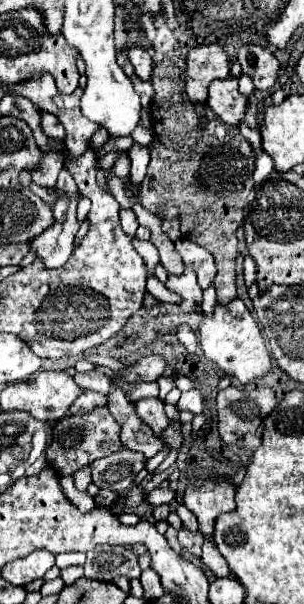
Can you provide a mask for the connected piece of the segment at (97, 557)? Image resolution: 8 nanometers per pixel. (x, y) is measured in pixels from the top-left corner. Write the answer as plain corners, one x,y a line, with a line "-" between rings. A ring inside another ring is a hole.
94,547
84,563
84,577
98,581
114,581
116,577
138,579
140,567
130,547

